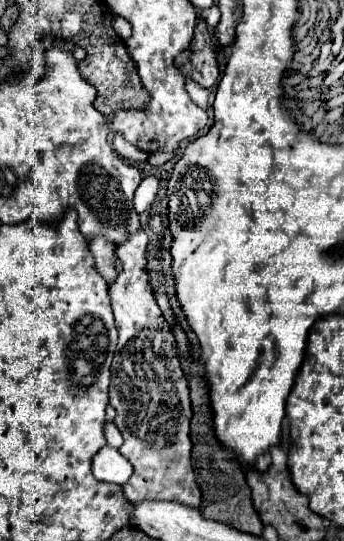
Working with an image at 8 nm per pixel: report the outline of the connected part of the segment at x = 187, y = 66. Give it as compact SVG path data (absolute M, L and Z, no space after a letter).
M201 19L197 21L191 47L183 55L185 57L175 63L175 67L183 71L183 77L199 83L205 89L215 89L219 79L219 69L215 59L215 41L213 41L213 35L209 35L207 31L205 21Z

